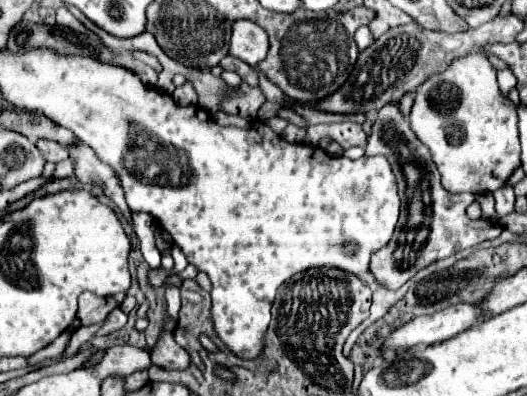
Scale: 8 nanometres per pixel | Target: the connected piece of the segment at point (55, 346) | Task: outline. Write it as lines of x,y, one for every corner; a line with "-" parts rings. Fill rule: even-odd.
71,328
71,330
65,330
57,340
53,340
47,348
43,348
43,350
39,350
39,352
35,352
33,356
29,356
29,366
35,366
35,364
39,364
39,362
43,362
43,360
59,360
59,358
63,358
63,352
65,352
65,348
67,348
67,344
69,344
69,340
71,340
71,334
75,332
77,328

